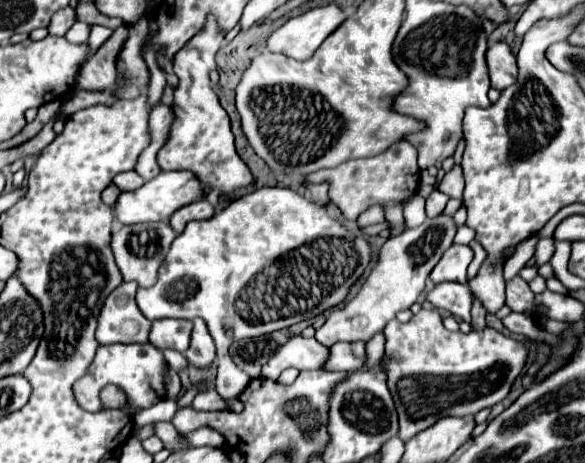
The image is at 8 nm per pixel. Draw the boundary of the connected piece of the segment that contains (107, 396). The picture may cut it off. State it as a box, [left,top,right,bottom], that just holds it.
[101,385,125,409]

